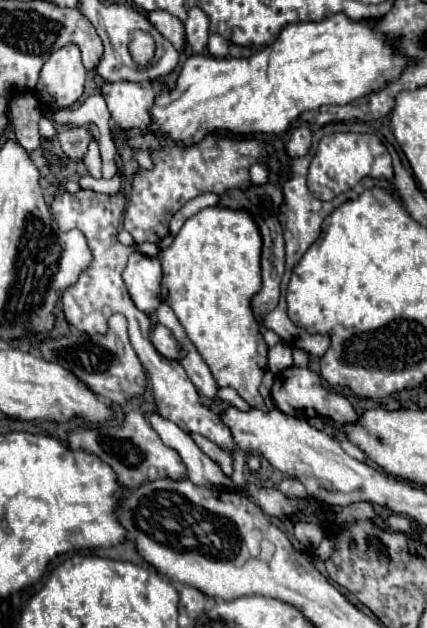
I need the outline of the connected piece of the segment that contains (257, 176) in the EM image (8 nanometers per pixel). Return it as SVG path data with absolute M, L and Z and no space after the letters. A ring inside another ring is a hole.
M255 163L250 167L251 182L256 185L263 185L269 181L269 173L263 165Z

